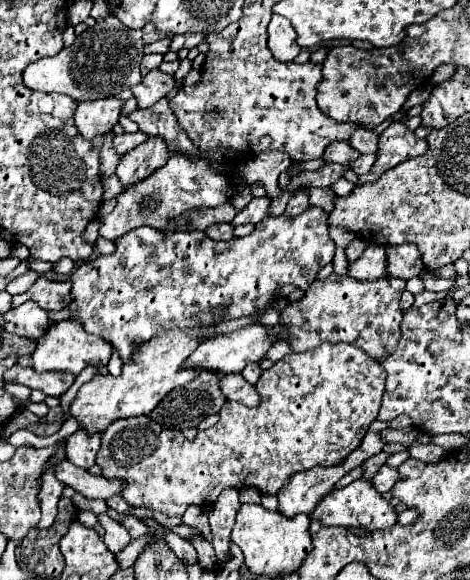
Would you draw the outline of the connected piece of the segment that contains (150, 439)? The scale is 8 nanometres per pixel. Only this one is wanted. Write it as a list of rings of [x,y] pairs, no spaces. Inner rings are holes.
[[[324,342],[314,350],[288,354],[270,370],[264,370],[256,384],[260,404],[256,408],[238,408],[236,402],[226,402],[220,410],[218,424],[198,432],[194,440],[184,438],[181,430],[160,428],[148,416],[112,422],[102,434],[96,464],[102,468],[104,478],[122,478],[126,482],[120,496],[130,506],[150,506],[168,516],[184,516],[186,508],[192,504],[210,506],[226,488],[240,490],[254,486],[260,494],[276,496],[292,474],[314,466],[338,466],[360,446],[378,416],[384,382],[386,370],[368,354],[350,344]]]

